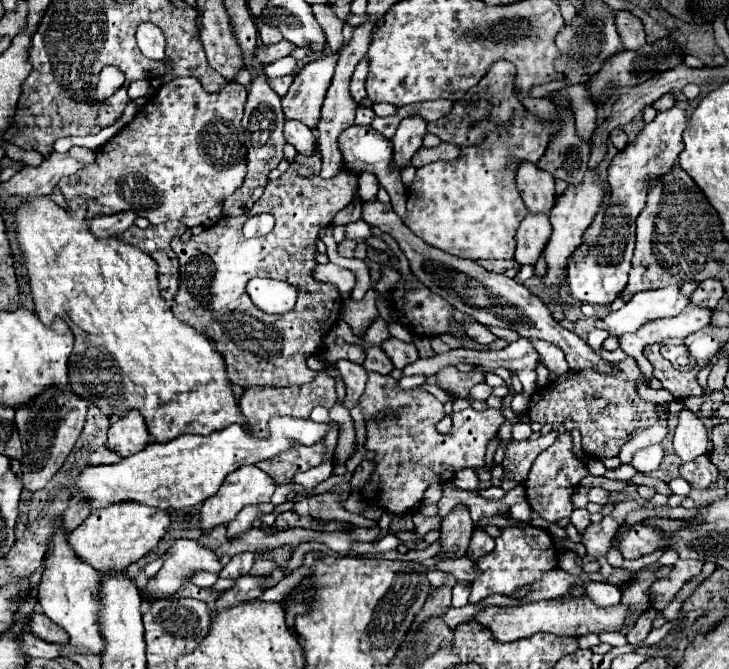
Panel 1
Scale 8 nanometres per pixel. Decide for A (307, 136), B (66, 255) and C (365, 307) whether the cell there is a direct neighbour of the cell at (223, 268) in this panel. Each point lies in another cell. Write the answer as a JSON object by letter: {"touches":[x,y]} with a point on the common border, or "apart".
{"A":{"touches":[307,155]},"B":{"touches":[207,337]},"C":{"touches":[341,309]}}

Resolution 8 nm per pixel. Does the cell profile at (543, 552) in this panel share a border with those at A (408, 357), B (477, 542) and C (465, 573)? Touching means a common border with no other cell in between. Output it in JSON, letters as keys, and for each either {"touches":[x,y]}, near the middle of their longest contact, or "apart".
{"A":"apart","B":{"touches":[488,553]},"C":{"touches":[480,573]}}

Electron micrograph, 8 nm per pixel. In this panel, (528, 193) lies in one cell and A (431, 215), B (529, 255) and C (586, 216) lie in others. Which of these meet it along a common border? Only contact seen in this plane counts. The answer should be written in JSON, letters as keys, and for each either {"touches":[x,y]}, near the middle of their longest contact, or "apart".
{"A":{"touches":[517,186]},"B":{"touches":[538,213]},"C":{"touches":[553,206]}}

